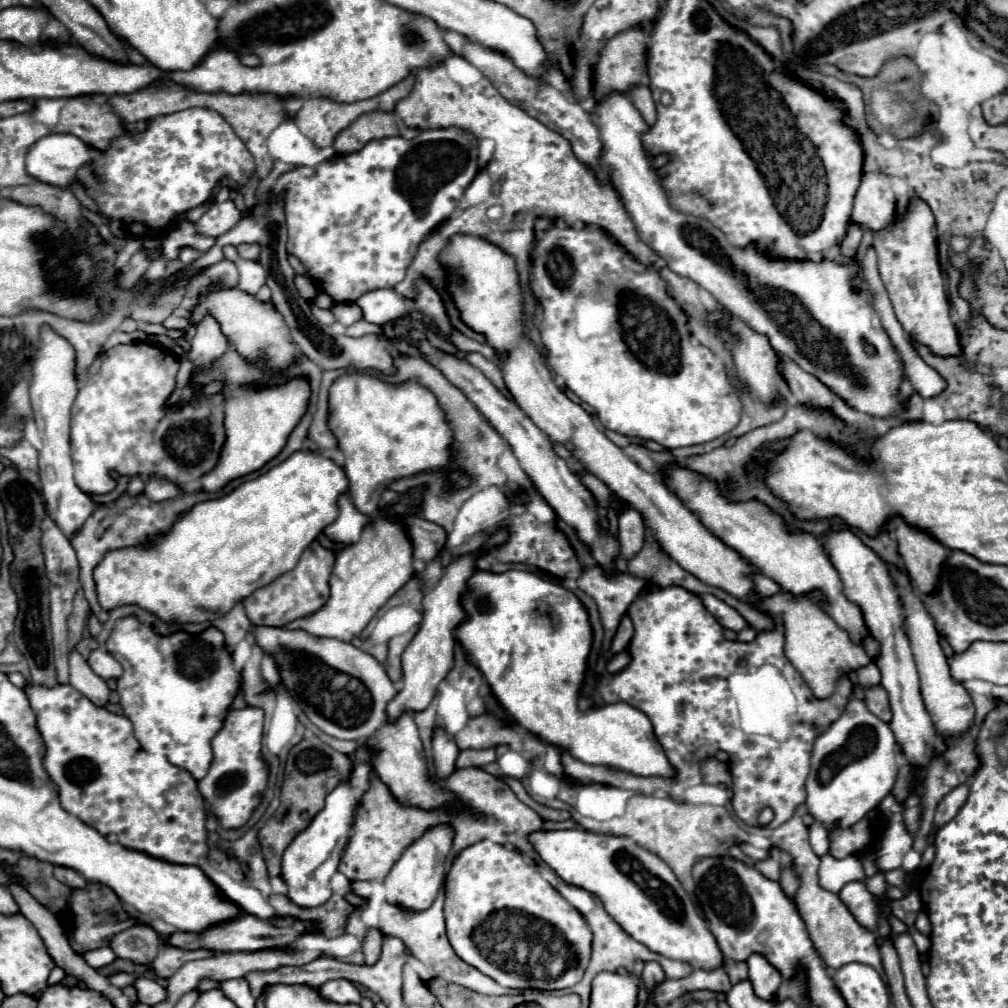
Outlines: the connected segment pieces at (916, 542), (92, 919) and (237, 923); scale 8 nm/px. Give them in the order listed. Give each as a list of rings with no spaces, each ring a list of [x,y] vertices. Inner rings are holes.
[[[896,519],[896,533],[898,553],[902,557],[902,565],[908,577],[918,587],[920,595],[934,593],[934,589],[938,589],[938,573],[950,549],[930,535],[908,527],[900,519]]]
[[[90,883],[88,889],[74,891],[70,901],[72,901],[74,921],[72,921],[72,929],[68,931],[68,941],[70,941],[70,945],[74,949],[74,953],[78,953],[78,955],[82,955],[82,953],[86,953],[90,949],[108,947],[110,939],[116,933],[120,933],[120,931],[128,929],[130,925],[134,925],[134,919],[120,907],[118,897],[106,887]]]
[[[238,915],[232,917],[230,921],[210,925],[210,929],[204,929],[202,933],[182,933],[174,931],[168,935],[168,945],[180,947],[180,949],[206,949],[212,953],[230,953],[230,951],[262,951],[262,949],[272,949],[272,947],[286,947],[290,945],[296,937],[312,931],[312,923],[296,921],[296,919],[258,919],[252,915]]]

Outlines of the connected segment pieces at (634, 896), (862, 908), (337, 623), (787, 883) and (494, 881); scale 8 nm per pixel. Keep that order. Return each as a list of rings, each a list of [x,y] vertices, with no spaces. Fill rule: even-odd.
[[[578,827],[530,833],[528,841],[562,881],[598,897],[606,913],[650,951],[668,959],[694,963],[702,969],[716,969],[722,965],[722,953],[706,919],[700,915],[692,897],[682,889],[672,869],[658,855],[630,841],[630,837]]]
[[[862,881],[846,883],[838,895],[842,897],[842,901],[846,901],[846,907],[850,909],[850,913],[854,913],[854,917],[858,917],[862,925],[866,925],[866,929],[874,929],[874,931],[878,929],[880,905],[876,903],[874,895],[866,889]]]
[[[376,515],[374,523],[368,525],[358,543],[344,547],[336,555],[336,563],[330,575],[330,597],[326,603],[300,619],[290,621],[284,629],[306,629],[314,637],[338,637],[340,641],[352,641],[376,615],[376,611],[412,577],[412,545],[402,525],[394,517]]]
[[[786,867],[786,869],[782,869],[780,887],[782,887],[782,891],[786,893],[786,897],[794,899],[796,891],[798,891],[798,887],[800,887],[800,877],[798,877],[798,873],[796,873],[794,867]]]
[[[492,841],[474,843],[454,859],[450,873],[446,875],[444,915],[448,939],[456,955],[484,975],[492,977],[502,987],[540,991],[566,989],[576,985],[588,967],[592,933],[584,917],[548,881],[544,881],[540,873],[532,865],[528,865],[518,851],[508,851],[506,847]],[[552,927],[558,929],[558,933],[566,937],[570,949],[578,953],[578,965],[574,965],[574,969],[566,969],[566,973],[556,979],[552,979]]]

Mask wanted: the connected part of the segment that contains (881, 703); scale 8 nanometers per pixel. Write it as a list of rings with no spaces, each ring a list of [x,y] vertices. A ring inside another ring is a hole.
[[[876,685],[876,687],[870,687],[864,691],[864,703],[866,707],[876,715],[880,717],[882,721],[890,721],[890,707],[888,707],[888,697],[886,697],[886,691]]]

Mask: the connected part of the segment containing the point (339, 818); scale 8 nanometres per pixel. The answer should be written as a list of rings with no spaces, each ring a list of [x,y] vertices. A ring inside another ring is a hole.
[[[358,749],[352,757],[352,771],[346,781],[340,781],[338,787],[326,795],[326,805],[316,813],[312,823],[294,837],[294,841],[286,847],[282,855],[282,879],[288,885],[288,899],[298,907],[318,907],[324,905],[332,891],[328,887],[332,875],[338,869],[340,857],[348,845],[350,831],[354,825],[354,809],[362,803],[366,789],[370,789],[370,773],[374,773],[374,765],[370,765],[370,757],[366,757],[366,749]]]

